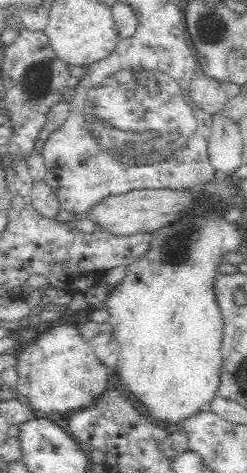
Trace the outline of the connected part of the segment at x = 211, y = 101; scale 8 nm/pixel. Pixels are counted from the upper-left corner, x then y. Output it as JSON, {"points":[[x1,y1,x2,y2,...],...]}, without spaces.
{"points":[[199,72,188,90,194,105,213,116,220,113,229,101,222,83]]}

